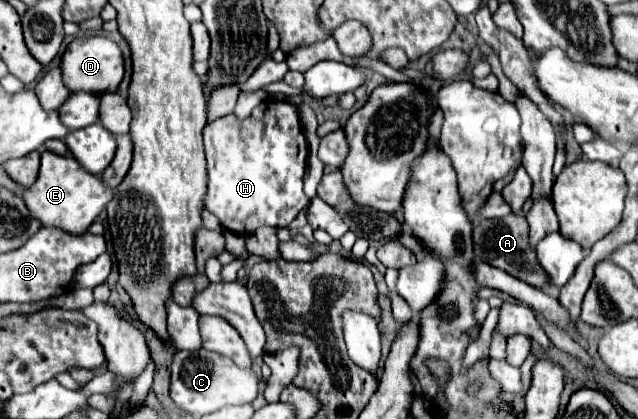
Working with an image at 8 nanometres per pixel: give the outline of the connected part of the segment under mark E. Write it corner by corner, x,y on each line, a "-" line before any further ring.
44,151
38,179
24,191
22,197
28,205
28,211
40,221
42,227
64,229
64,233
86,233
94,219
106,209
114,197
114,191
106,187
98,175
92,175
82,165
78,165
74,157
62,157
52,151

